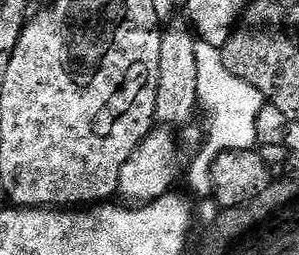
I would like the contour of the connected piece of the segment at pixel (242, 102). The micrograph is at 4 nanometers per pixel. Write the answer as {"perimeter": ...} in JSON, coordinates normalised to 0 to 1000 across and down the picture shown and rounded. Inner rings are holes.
{"perimeter":[[[666,176],[659,216],[659,365],[676,431],[692,431],[692,549],[666,592],[666,612],[642,631],[622,675],[619,706],[639,729],[635,761],[706,765],[706,663],[719,651],[726,616],[756,592],[833,592],[863,565],[860,451],[886,392],[880,369],[846,333],[806,318],[806,302],[779,302],[766,271],[753,271],[746,204],[729,184]]]}

